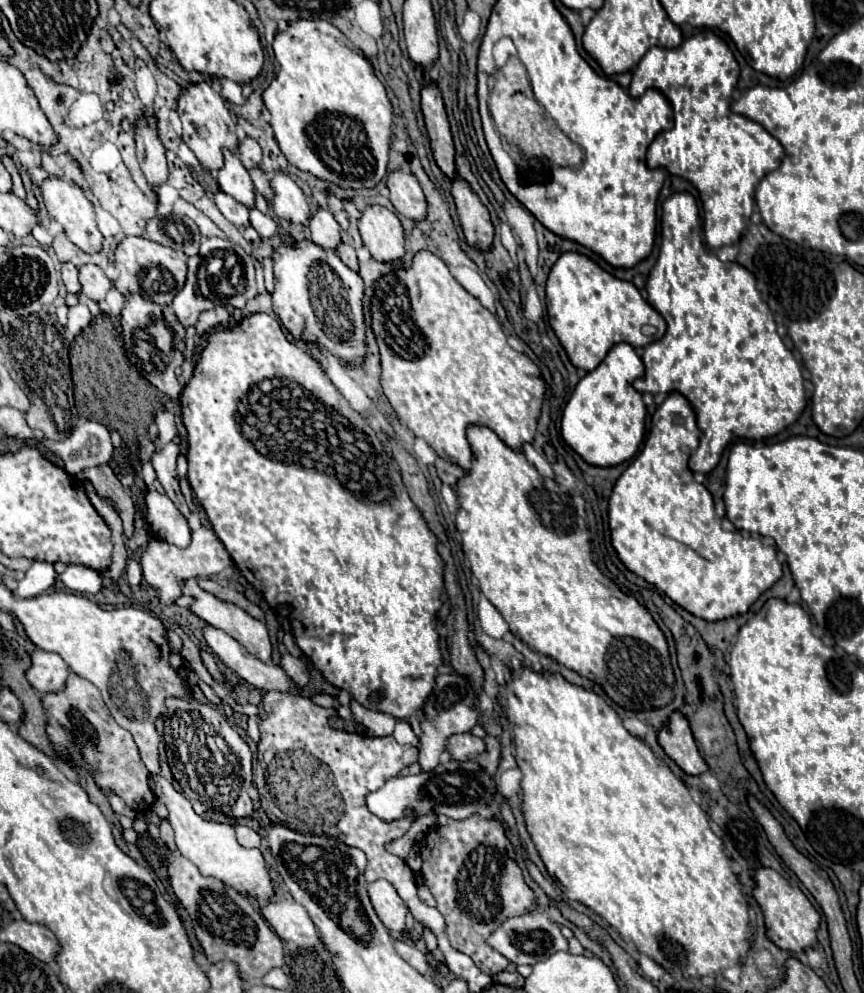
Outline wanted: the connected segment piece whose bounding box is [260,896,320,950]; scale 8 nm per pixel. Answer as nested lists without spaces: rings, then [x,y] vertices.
[[[282,896],[282,900],[268,902],[260,910],[262,910],[262,916],[268,920],[268,924],[276,930],[276,934],[284,942],[292,942],[300,948],[304,946],[310,950],[318,948],[320,938],[318,938],[316,926],[308,918],[308,912],[304,910],[304,906],[294,902],[290,896],[288,900],[286,896]]]

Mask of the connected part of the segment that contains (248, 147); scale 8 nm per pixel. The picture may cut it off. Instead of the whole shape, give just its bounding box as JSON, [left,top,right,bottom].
[238,136,262,168]

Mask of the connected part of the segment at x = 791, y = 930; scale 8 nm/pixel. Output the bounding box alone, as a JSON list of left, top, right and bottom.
[752,868,820,952]

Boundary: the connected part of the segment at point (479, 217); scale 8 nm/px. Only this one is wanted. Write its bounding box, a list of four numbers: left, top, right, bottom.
[452,178,494,252]

